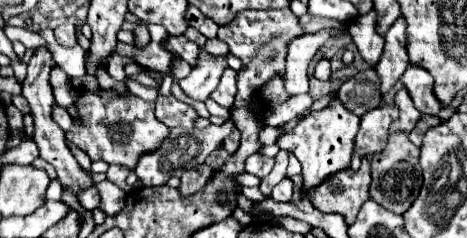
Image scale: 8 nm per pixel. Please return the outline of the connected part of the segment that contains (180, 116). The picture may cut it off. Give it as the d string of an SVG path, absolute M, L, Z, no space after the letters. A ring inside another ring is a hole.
M142 68L142 72L146 74L160 74L160 90L158 90L158 98L156 98L156 118L160 122L164 122L168 128L180 126L180 128L194 128L194 122L198 120L198 114L194 110L194 106L190 104L182 104L178 102L172 94L170 94L170 86L172 86L172 76L170 74L162 74L150 68Z

